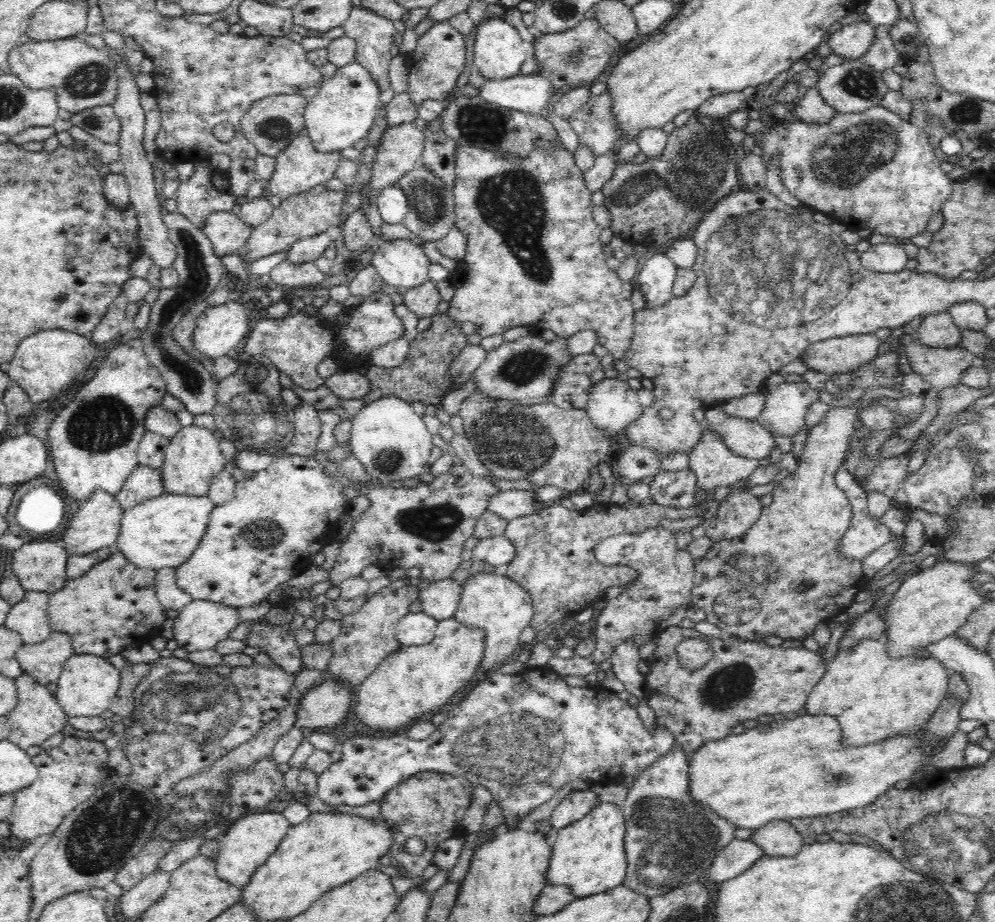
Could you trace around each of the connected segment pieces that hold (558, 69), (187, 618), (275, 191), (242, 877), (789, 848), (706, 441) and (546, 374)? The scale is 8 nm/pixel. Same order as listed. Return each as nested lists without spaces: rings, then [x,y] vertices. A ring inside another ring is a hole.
[[[584,17],[584,20],[581,20],[574,28],[564,32],[543,34],[540,40],[535,40],[530,51],[539,62],[536,73],[550,79],[554,90],[557,90],[564,84],[581,83],[589,84],[589,86],[594,84],[599,74],[602,74],[604,68],[610,64],[618,44],[618,41],[608,34],[594,17]]]
[[[192,600],[173,621],[173,638],[188,653],[215,649],[241,622],[237,608],[204,600]]]
[[[301,128],[298,136],[276,157],[276,168],[266,186],[267,194],[287,199],[293,194],[306,192],[319,184],[330,180],[338,168],[341,159],[340,151],[320,152],[312,142],[308,129]]]
[[[252,812],[232,822],[219,840],[220,852],[215,859],[218,876],[241,890],[250,880],[252,873],[256,872],[256,868],[260,868],[276,852],[290,826],[280,812]]]
[[[779,819],[758,828],[749,840],[756,843],[764,852],[764,856],[768,857],[796,856],[804,844],[804,838],[792,824]]]
[[[702,424],[701,432],[702,440],[688,455],[690,470],[697,478],[698,493],[707,493],[718,486],[731,486],[748,478],[759,467],[758,460],[733,454],[708,426]]]
[[[531,333],[514,342],[504,342],[488,352],[487,358],[476,369],[473,379],[477,390],[496,400],[508,400],[518,405],[546,403],[554,393],[561,370],[572,358],[566,339],[558,337],[552,342],[546,342],[537,334]]]

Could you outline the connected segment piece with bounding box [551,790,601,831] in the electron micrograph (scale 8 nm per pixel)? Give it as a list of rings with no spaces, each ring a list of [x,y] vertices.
[[[573,791],[554,808],[552,814],[552,828],[568,827],[587,816],[590,811],[601,804],[598,794],[586,791]]]

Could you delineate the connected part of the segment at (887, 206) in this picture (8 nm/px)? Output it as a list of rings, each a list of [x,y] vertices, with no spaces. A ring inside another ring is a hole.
[[[874,106],[866,112],[856,113],[837,113],[834,119],[828,124],[808,124],[802,122],[795,117],[790,116],[789,123],[774,122],[771,129],[761,138],[761,156],[764,162],[768,161],[773,155],[779,153],[780,156],[780,178],[786,188],[792,193],[802,204],[812,207],[819,212],[824,220],[840,222],[852,229],[871,230],[876,234],[884,234],[884,236],[896,236],[899,239],[912,238],[916,234],[920,234],[927,230],[929,218],[941,210],[944,200],[948,200],[952,194],[953,180],[950,179],[940,165],[942,161],[936,156],[934,147],[928,142],[928,135],[924,129],[912,124],[909,120],[902,119],[898,114],[879,106]]]

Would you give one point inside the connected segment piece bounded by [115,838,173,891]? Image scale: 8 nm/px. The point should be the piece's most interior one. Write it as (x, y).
(146, 862)

